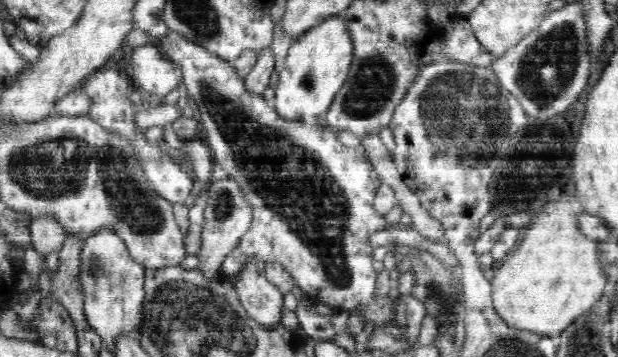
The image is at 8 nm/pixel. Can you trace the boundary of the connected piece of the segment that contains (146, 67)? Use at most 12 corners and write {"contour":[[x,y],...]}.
{"contour":[[147,43],[133,49],[132,80],[163,97],[182,69]]}

